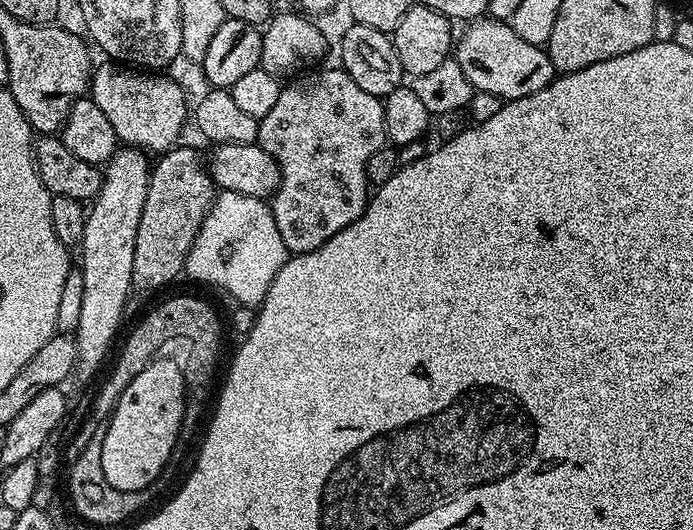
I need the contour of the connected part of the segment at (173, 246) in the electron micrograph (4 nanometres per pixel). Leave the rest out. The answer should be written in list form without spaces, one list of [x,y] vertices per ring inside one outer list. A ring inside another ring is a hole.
[[[173,146],[151,165],[146,190],[146,206],[142,206],[142,222],[138,222],[138,238],[134,238],[134,270],[132,282],[137,289],[160,288],[176,275],[184,272],[184,263],[190,254],[190,246],[212,208],[214,185],[205,161],[192,148]]]

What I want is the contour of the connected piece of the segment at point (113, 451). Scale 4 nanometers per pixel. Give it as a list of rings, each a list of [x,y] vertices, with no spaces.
[[[153,360],[129,383],[131,388],[124,394],[124,399],[116,400],[107,419],[108,429],[98,444],[98,459],[110,486],[137,492],[155,485],[176,448],[176,440],[181,439],[186,383],[173,360]]]

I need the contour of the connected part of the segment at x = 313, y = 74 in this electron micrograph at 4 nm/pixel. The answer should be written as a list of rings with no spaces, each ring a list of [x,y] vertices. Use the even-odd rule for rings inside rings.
[[[335,67],[324,68],[321,72],[312,70],[307,74],[300,74],[289,79],[287,81],[289,84],[285,83],[281,87],[278,102],[274,102],[273,108],[270,109],[270,114],[266,114],[259,120],[260,129],[256,138],[260,148],[266,150],[266,154],[270,154],[270,158],[274,158],[274,162],[278,162],[280,167],[280,185],[275,194],[270,197],[270,207],[274,214],[274,222],[278,226],[278,234],[282,234],[282,242],[287,246],[289,253],[292,254],[318,250],[318,246],[330,242],[330,238],[334,238],[334,234],[346,230],[346,226],[350,226],[350,222],[354,222],[364,213],[370,199],[370,185],[366,178],[366,162],[370,162],[370,154],[374,154],[374,150],[383,148],[386,144],[383,99],[374,94],[366,94],[366,90],[362,90],[362,86],[358,86],[358,82],[354,82],[354,78],[350,78],[350,74],[344,71],[343,67]]]

